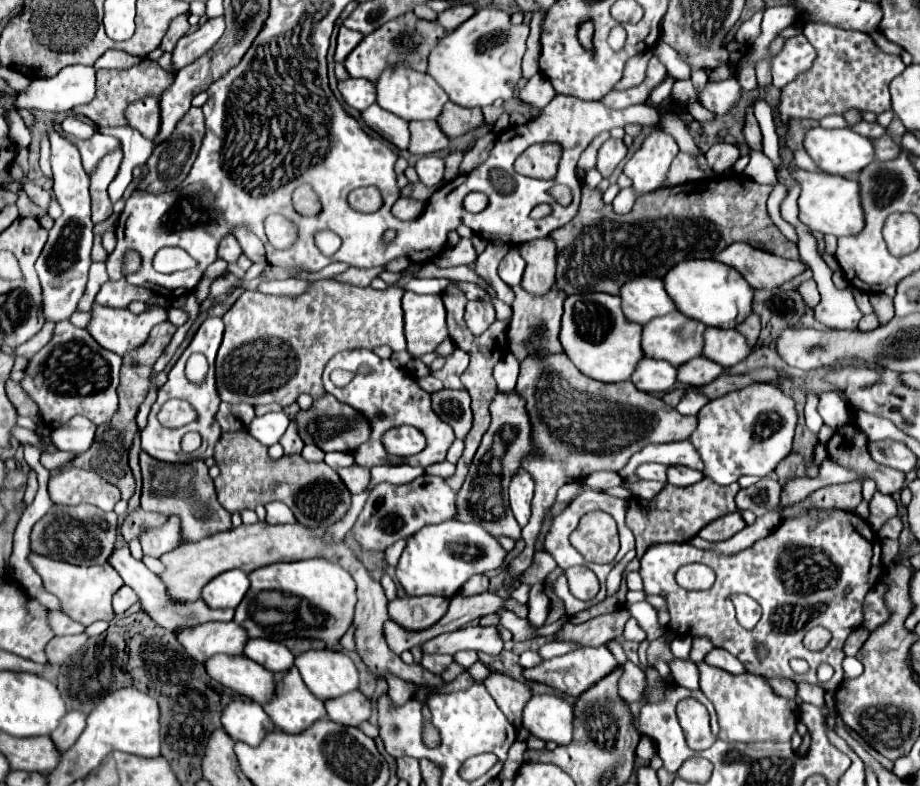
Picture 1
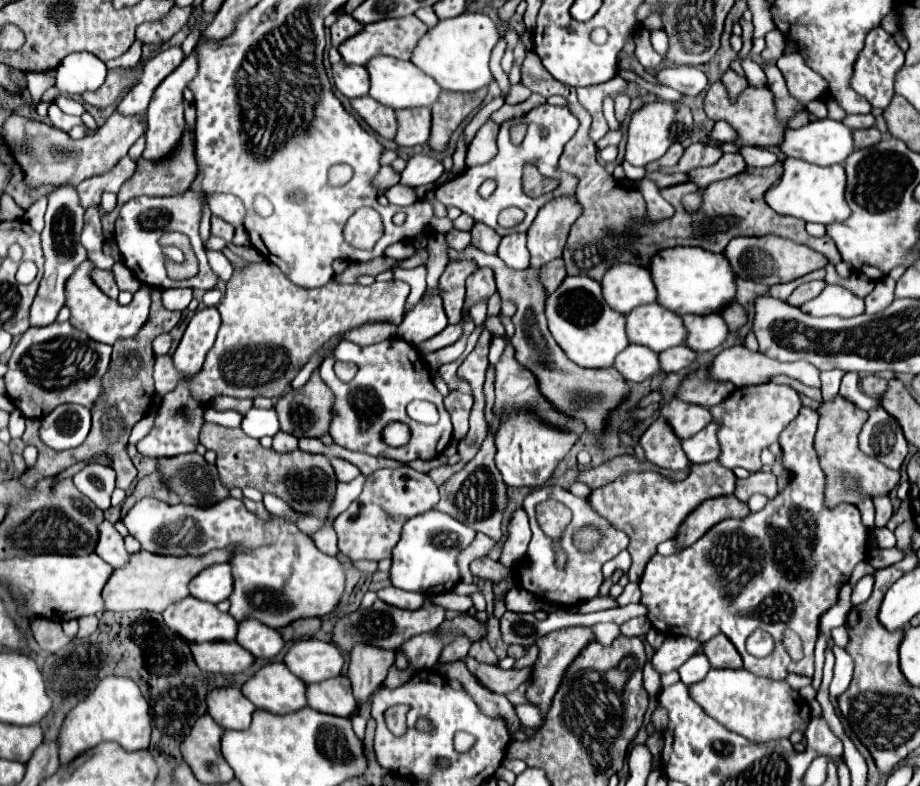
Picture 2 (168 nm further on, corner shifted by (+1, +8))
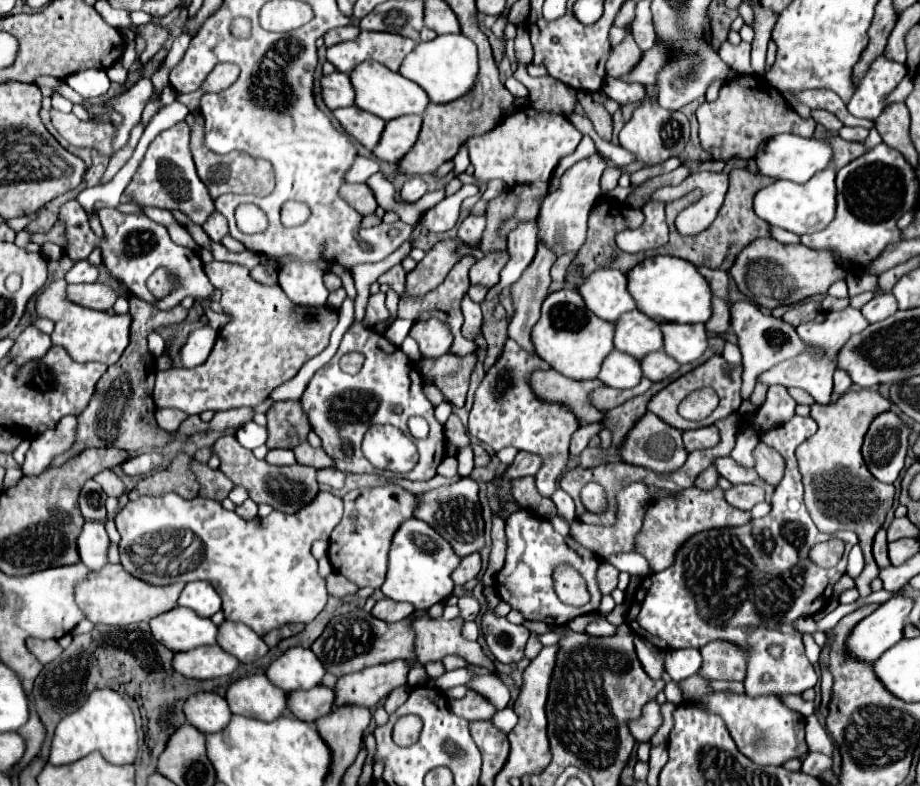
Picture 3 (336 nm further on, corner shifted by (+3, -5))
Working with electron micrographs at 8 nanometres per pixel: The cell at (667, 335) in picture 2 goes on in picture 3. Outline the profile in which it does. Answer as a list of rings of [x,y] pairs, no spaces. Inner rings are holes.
[[[628,311],[614,323],[614,349],[642,359],[650,351],[662,349],[662,333],[656,321],[644,313]]]

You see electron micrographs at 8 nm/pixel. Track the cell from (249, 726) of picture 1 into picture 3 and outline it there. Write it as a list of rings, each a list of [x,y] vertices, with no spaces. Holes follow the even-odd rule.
[[[198,691],[190,695],[184,703],[184,715],[186,721],[202,733],[216,733],[222,731],[230,723],[230,709],[224,697],[218,693],[208,693],[208,691]]]

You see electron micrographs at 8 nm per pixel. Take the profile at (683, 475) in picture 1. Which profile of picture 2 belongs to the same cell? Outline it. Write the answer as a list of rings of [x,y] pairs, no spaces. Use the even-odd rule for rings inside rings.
[[[658,418],[642,436],[640,436],[640,444],[646,452],[646,458],[660,466],[660,468],[668,468],[674,472],[686,470],[690,466],[688,458],[684,458],[684,452],[680,450],[680,446],[676,446],[676,442],[680,442],[672,428]]]

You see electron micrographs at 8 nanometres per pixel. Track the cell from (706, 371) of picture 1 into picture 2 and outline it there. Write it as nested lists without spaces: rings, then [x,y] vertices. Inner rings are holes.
[[[676,346],[676,350],[666,350],[660,354],[662,370],[664,372],[678,372],[688,368],[696,360],[696,352],[690,350],[688,346]]]

